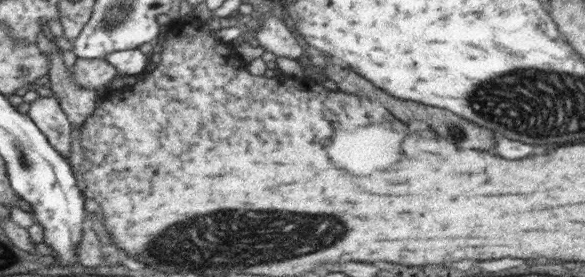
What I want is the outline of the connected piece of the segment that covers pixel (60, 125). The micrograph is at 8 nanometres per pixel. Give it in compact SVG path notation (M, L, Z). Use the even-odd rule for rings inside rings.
M42 96L30 103L27 113L35 120L36 126L47 136L56 151L64 155L64 158L70 157L72 154L71 123L67 120L66 113L57 98Z

